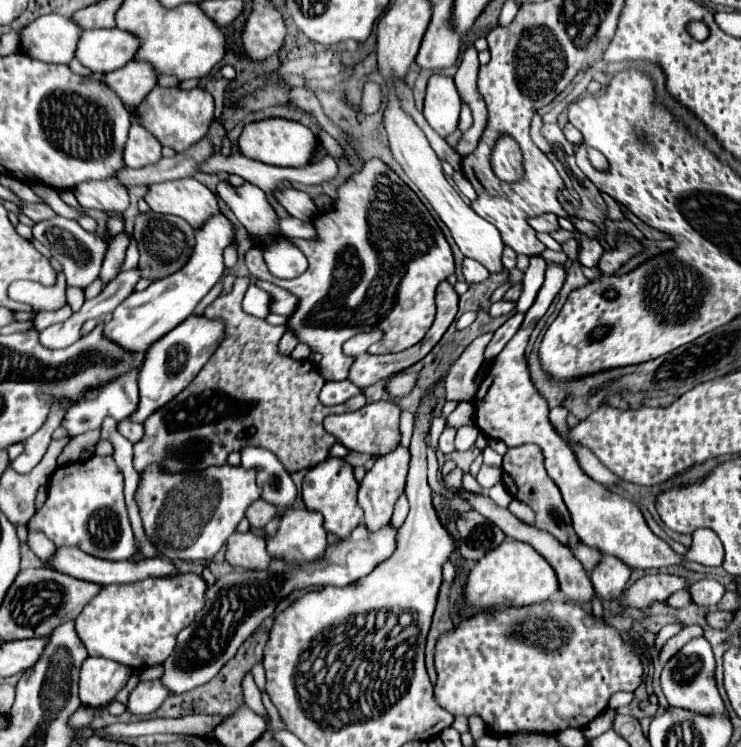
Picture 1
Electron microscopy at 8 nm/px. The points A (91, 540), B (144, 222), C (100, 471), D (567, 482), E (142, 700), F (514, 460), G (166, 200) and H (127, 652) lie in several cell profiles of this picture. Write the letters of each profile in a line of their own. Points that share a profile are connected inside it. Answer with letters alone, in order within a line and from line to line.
A C
B
D
E
F
G
H

